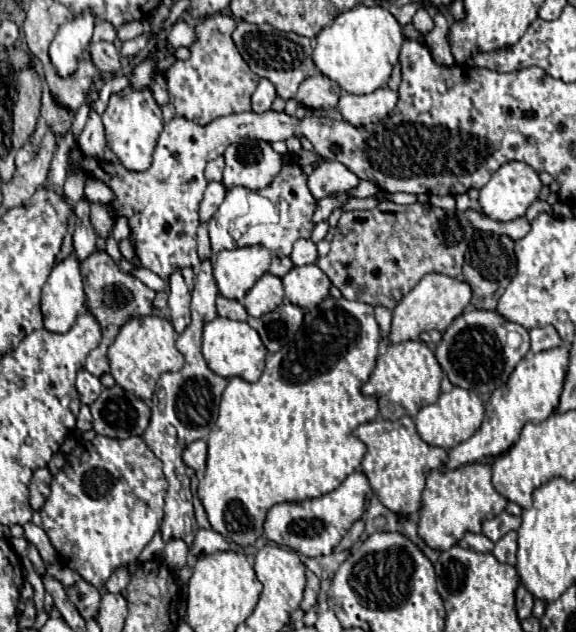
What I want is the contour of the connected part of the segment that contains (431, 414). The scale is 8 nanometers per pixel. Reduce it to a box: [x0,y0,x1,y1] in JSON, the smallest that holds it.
[415,387,483,449]

